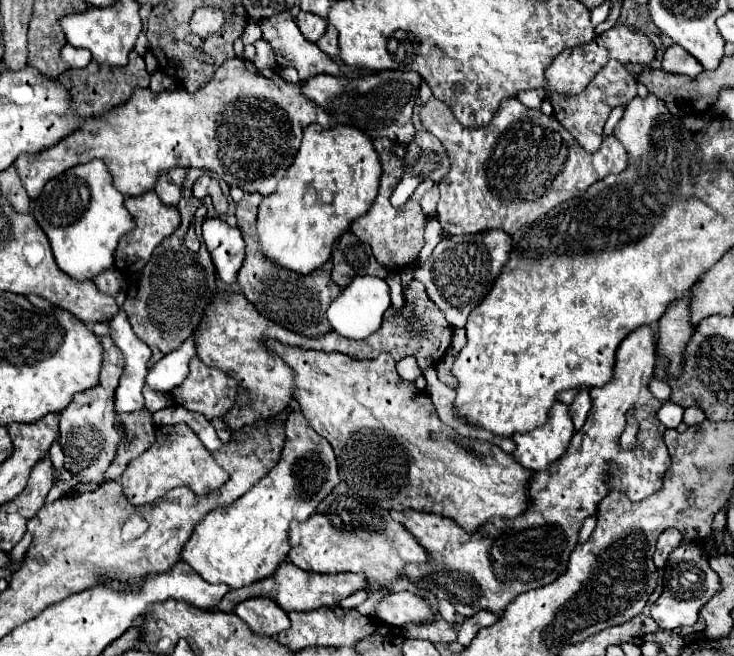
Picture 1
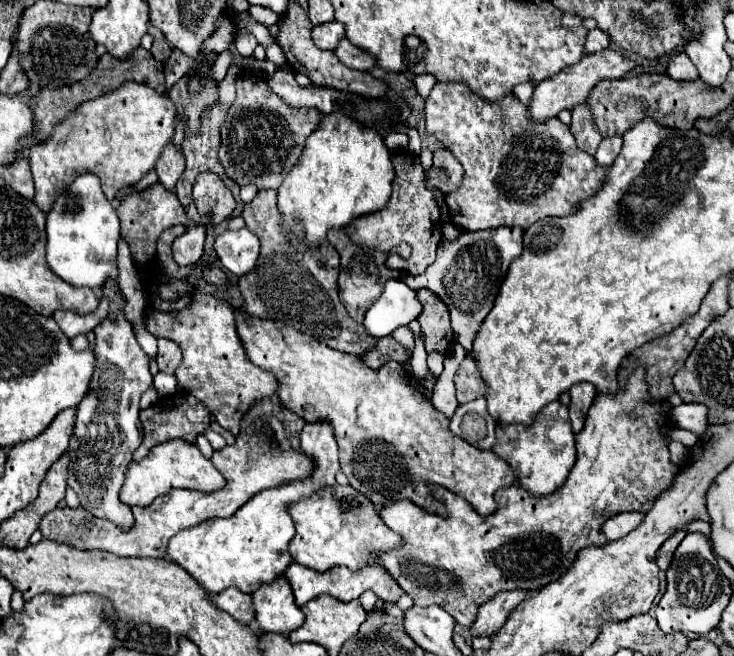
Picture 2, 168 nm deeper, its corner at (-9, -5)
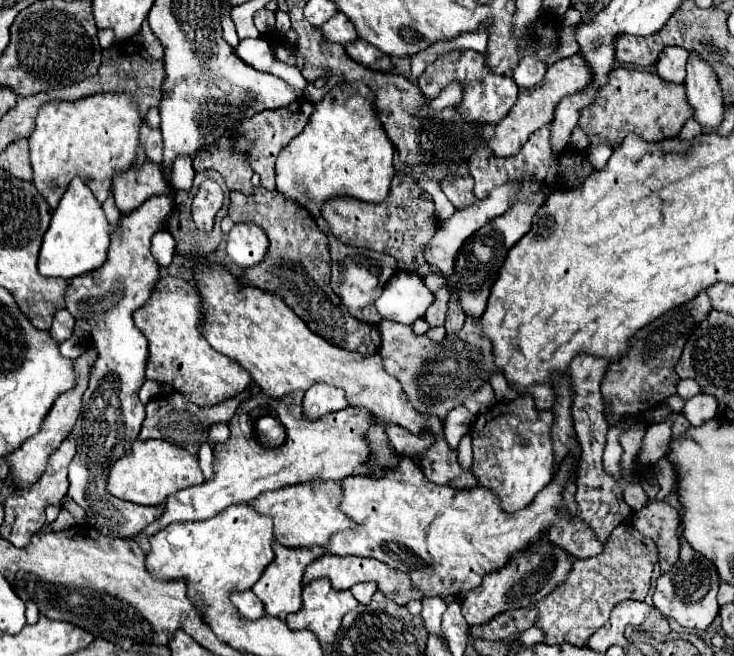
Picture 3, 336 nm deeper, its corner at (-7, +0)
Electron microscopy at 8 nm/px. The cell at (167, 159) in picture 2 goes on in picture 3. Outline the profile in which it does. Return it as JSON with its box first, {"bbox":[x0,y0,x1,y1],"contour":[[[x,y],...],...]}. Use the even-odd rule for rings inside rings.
{"bbox":[140,123,162,163],"contour":[[[146,123],[140,125],[140,145],[146,151],[146,157],[154,163],[162,163],[162,135],[158,127],[148,127]]]}

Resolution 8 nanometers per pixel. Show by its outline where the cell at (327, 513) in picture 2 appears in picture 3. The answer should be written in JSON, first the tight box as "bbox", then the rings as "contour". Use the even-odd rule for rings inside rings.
{"bbox":[250,479,354,547],"contour":[[[312,479],[306,483],[286,485],[276,491],[266,491],[258,495],[250,505],[258,513],[274,519],[274,539],[284,547],[314,547],[314,545],[326,545],[332,533],[354,527],[350,517],[338,511],[340,499],[342,499],[342,491],[338,481]]]}

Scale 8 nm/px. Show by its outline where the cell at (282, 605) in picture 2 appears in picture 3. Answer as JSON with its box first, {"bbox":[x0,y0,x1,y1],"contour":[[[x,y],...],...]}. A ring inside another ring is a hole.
{"bbox":[252,457,604,617],"contour":[[[402,457],[398,469],[382,469],[380,477],[366,473],[350,475],[340,483],[342,503],[338,509],[346,513],[356,527],[338,531],[330,537],[330,543],[310,549],[290,549],[274,543],[272,549],[276,557],[264,569],[252,591],[264,603],[266,615],[284,617],[298,611],[302,607],[302,575],[306,565],[328,553],[374,557],[408,573],[424,597],[438,595],[446,601],[452,597],[460,601],[466,591],[482,583],[488,571],[504,567],[510,553],[524,551],[532,541],[540,539],[544,529],[548,529],[548,539],[554,545],[560,545],[576,559],[598,555],[604,545],[598,543],[580,517],[570,519],[568,513],[562,511],[562,489],[572,469],[574,461],[564,461],[550,485],[544,487],[526,509],[516,513],[506,513],[498,505],[498,497],[486,489],[454,489],[428,481],[410,457]]]}

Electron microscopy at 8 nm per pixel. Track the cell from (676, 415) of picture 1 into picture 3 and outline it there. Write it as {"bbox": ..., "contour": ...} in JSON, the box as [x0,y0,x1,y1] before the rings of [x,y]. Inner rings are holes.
{"bbox":[682,393,718,425],"contour":[[[698,393],[686,401],[682,413],[692,425],[702,425],[706,419],[712,419],[718,409],[718,399],[706,393]]]}

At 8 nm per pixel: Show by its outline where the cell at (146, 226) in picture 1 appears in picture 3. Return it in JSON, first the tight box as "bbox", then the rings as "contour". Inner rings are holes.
{"bbox":[112,161,170,213],"contour":[[[146,161],[142,167],[120,171],[112,177],[112,195],[122,213],[130,213],[152,195],[162,195],[168,191],[170,189],[162,175],[162,165],[152,161]]]}

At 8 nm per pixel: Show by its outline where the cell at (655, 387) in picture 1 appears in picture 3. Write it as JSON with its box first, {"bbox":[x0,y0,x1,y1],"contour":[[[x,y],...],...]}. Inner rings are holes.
{"bbox":[678,379,700,399],"contour":[[[682,379],[682,381],[678,381],[678,395],[680,395],[680,397],[690,399],[690,397],[694,397],[694,395],[698,395],[698,393],[700,393],[700,387],[698,387],[696,381],[692,381],[692,379]]]}

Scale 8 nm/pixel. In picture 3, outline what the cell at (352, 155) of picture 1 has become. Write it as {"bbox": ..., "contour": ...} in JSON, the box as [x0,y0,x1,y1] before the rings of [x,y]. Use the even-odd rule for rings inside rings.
{"bbox":[276,81,394,205],"contour":[[[362,81],[332,87],[322,101],[314,103],[314,113],[304,131],[278,155],[276,189],[300,205],[308,201],[322,205],[322,201],[336,195],[382,203],[394,177],[394,145],[386,137],[374,103],[374,91]],[[302,189],[306,189],[308,197],[300,197]]]}

